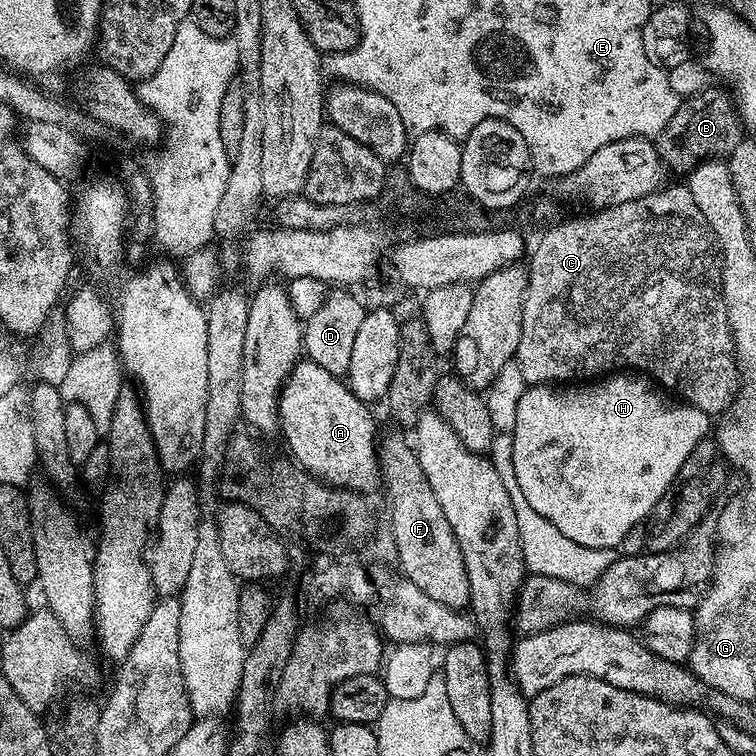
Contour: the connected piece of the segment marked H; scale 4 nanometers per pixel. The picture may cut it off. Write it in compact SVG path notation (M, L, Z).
M608 374L591 382L561 382L555 386L534 384L525 387L522 400L518 402L518 418L511 430L514 442L514 474L518 474L518 486L522 486L522 494L526 494L526 502L530 502L530 506L534 506L534 510L538 510L542 518L554 522L554 526L558 526L558 530L562 530L566 538L578 542L578 546L619 549L620 543L631 534L632 528L638 527L639 524L641 527L651 516L658 498L666 494L678 470L682 470L682 462L690 458L690 450L694 450L694 446L698 446L698 442L709 435L708 420L710 420L709 413L673 398L667 391L657 387L651 379L640 374Z

